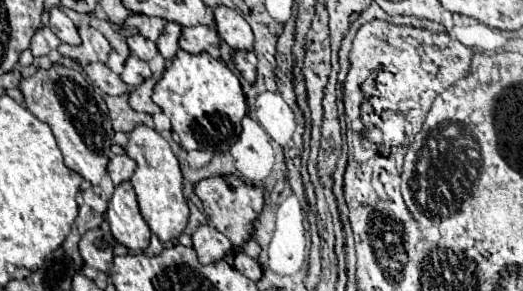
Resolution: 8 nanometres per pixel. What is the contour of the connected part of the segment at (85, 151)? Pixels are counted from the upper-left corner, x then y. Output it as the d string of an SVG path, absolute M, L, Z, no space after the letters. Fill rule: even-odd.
M52 65L48 71L40 69L36 75L22 79L20 91L26 99L26 107L44 123L50 125L58 147L64 155L64 165L80 173L86 181L98 187L100 179L106 175L106 165L112 157L112 123L104 99L98 99L94 87L88 79L68 67Z

